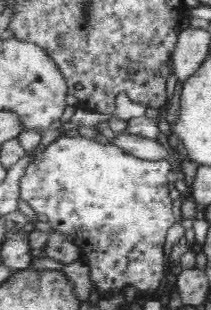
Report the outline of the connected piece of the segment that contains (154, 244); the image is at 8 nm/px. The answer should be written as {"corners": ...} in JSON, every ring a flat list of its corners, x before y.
{"corners":[[61,135,25,164,17,177,17,186,20,200,27,202,36,213,47,216,55,231,71,238,70,241,78,246,81,258,91,267,91,280,97,284,99,292,121,287,127,293,157,293,165,276,162,248,166,231,175,223,166,179,170,167,167,161,147,162,134,158,113,142,101,144,81,135]]}

